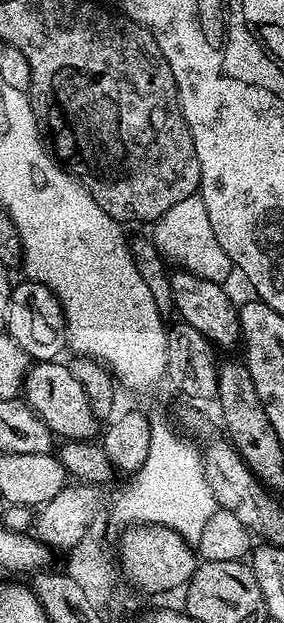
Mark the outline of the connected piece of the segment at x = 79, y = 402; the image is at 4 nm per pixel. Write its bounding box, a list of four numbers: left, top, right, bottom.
[22,361,98,442]

